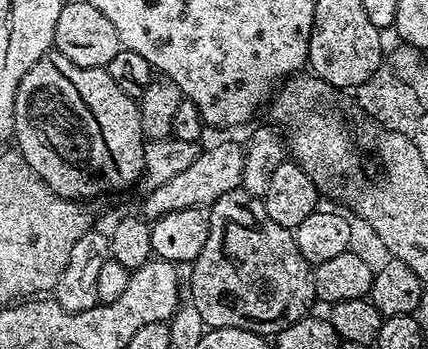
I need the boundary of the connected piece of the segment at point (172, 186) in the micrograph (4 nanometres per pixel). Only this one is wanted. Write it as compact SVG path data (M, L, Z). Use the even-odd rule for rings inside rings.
M217 143L206 151L204 148L195 157L195 161L191 161L191 165L183 169L183 173L175 173L171 181L163 181L163 185L152 188L148 192L144 218L152 221L179 209L208 208L219 197L223 197L223 193L238 190L242 186L244 177L244 157L245 152L241 143Z

